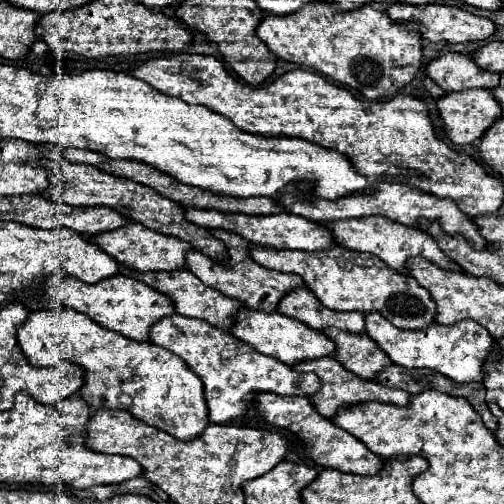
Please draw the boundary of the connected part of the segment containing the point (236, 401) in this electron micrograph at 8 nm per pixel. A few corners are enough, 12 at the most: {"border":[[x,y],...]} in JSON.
{"border":[[176,313],[150,341],[202,379],[212,423],[256,391],[310,397],[316,375]]}

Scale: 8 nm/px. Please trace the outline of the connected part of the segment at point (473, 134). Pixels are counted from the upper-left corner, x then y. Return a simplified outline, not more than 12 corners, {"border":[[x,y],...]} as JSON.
{"border":[[486,89],[438,99],[456,145],[480,139],[502,117]]}

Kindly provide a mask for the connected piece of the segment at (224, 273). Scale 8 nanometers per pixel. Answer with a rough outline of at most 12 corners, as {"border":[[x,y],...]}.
{"border":[[226,229],[228,265],[196,249],[188,269],[204,285],[266,313],[294,287],[298,275],[256,265],[248,241]]}

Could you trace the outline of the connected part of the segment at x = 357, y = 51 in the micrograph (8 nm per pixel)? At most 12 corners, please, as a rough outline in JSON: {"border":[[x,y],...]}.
{"border":[[308,3],[256,35],[370,101],[422,67],[418,27]]}

